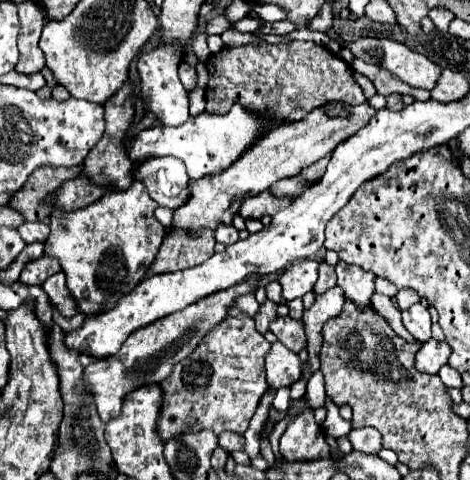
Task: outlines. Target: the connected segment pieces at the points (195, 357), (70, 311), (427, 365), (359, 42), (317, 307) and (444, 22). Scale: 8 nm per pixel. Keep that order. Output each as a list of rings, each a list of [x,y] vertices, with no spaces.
[[[226,317],[210,335],[204,337],[200,347],[182,359],[172,377],[160,383],[162,409],[158,415],[158,435],[166,443],[186,431],[198,433],[202,427],[216,435],[230,431],[244,435],[248,423],[268,389],[264,359],[270,353],[270,343],[256,331],[254,319]]]
[[[58,271],[50,279],[46,279],[46,283],[42,287],[48,293],[50,301],[60,309],[60,313],[64,317],[72,317],[72,315],[78,313],[76,307],[74,307],[74,301],[70,299],[70,293],[66,291],[66,275],[64,275],[64,271]]]
[[[428,339],[420,351],[416,353],[416,369],[422,373],[438,373],[442,365],[448,363],[452,349],[446,341],[436,341],[436,339]]]
[[[366,35],[350,41],[348,49],[354,53],[356,59],[378,65],[412,87],[430,91],[440,75],[440,67],[436,63],[394,39]]]
[[[332,287],[328,289],[324,295],[316,297],[314,305],[304,311],[304,327],[306,327],[306,337],[308,337],[308,357],[312,363],[312,371],[318,369],[320,361],[318,361],[318,353],[322,347],[322,325],[330,319],[336,317],[342,311],[344,305],[344,295],[340,287]]]
[[[434,7],[428,17],[434,21],[434,25],[436,25],[440,31],[448,31],[448,25],[450,25],[450,21],[454,19],[454,13],[448,11],[448,9],[444,9],[444,7]]]

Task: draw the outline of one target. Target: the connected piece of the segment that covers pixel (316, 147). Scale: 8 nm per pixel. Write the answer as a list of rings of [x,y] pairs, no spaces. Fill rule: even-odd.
[[[332,101],[334,105],[346,107],[346,117],[330,117],[322,107],[310,111],[302,121],[286,123],[286,127],[278,127],[250,145],[230,167],[214,173],[204,175],[196,181],[190,181],[190,199],[174,211],[172,229],[186,229],[198,233],[202,227],[214,229],[218,223],[230,223],[234,213],[238,213],[240,203],[244,197],[258,195],[266,191],[274,181],[290,175],[298,175],[302,169],[310,167],[312,163],[320,161],[328,153],[334,151],[338,143],[360,131],[376,113],[368,103],[360,105],[346,105],[342,101]]]

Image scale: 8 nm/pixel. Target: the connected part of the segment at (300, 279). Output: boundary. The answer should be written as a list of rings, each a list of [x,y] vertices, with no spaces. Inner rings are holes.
[[[306,259],[288,267],[278,279],[282,285],[282,297],[286,301],[292,301],[310,293],[318,281],[318,265],[320,263],[314,259]]]

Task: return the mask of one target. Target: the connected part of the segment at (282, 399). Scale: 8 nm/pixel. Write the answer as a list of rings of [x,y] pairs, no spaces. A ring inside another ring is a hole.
[[[290,387],[278,389],[276,391],[276,397],[274,397],[274,409],[286,411],[288,409],[288,401],[290,401]]]

